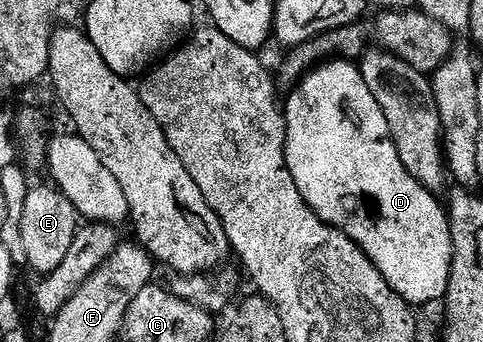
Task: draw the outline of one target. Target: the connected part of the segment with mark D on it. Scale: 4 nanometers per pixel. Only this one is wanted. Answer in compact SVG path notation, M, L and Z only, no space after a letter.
M329 59L318 64L316 68L305 74L303 80L292 90L293 95L289 102L284 102L283 112L285 114L285 158L287 167L295 179L295 187L303 195L303 199L319 215L323 223L331 227L341 229L357 244L365 254L371 259L371 263L387 279L387 283L399 296L411 307L417 305L429 305L432 301L444 302L445 294L449 291L449 276L451 275L451 259L453 258L453 240L451 239L451 227L449 226L449 214L446 206L441 205L434 194L428 193L422 185L416 181L403 167L403 159L399 159L399 151L393 142L391 131L387 127L387 118L383 115L383 107L375 99L371 87L363 79L360 68L349 59Z

